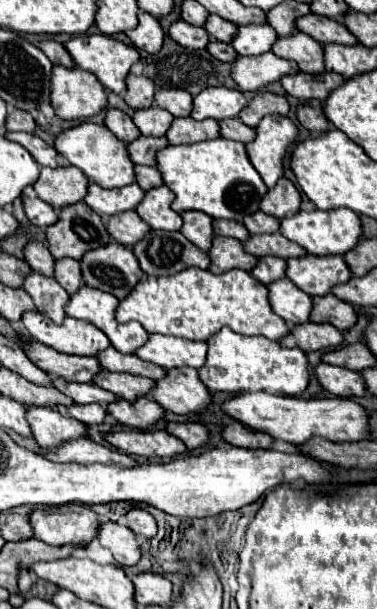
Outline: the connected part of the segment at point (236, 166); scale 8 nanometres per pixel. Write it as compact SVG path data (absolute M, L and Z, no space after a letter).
M216 138L198 144L180 144L180 146L166 146L158 150L158 170L164 176L164 184L176 194L172 208L176 212L186 210L200 210L212 218L224 218L242 222L244 216L254 214L260 210L260 200L268 192L268 186L254 170L246 144Z

